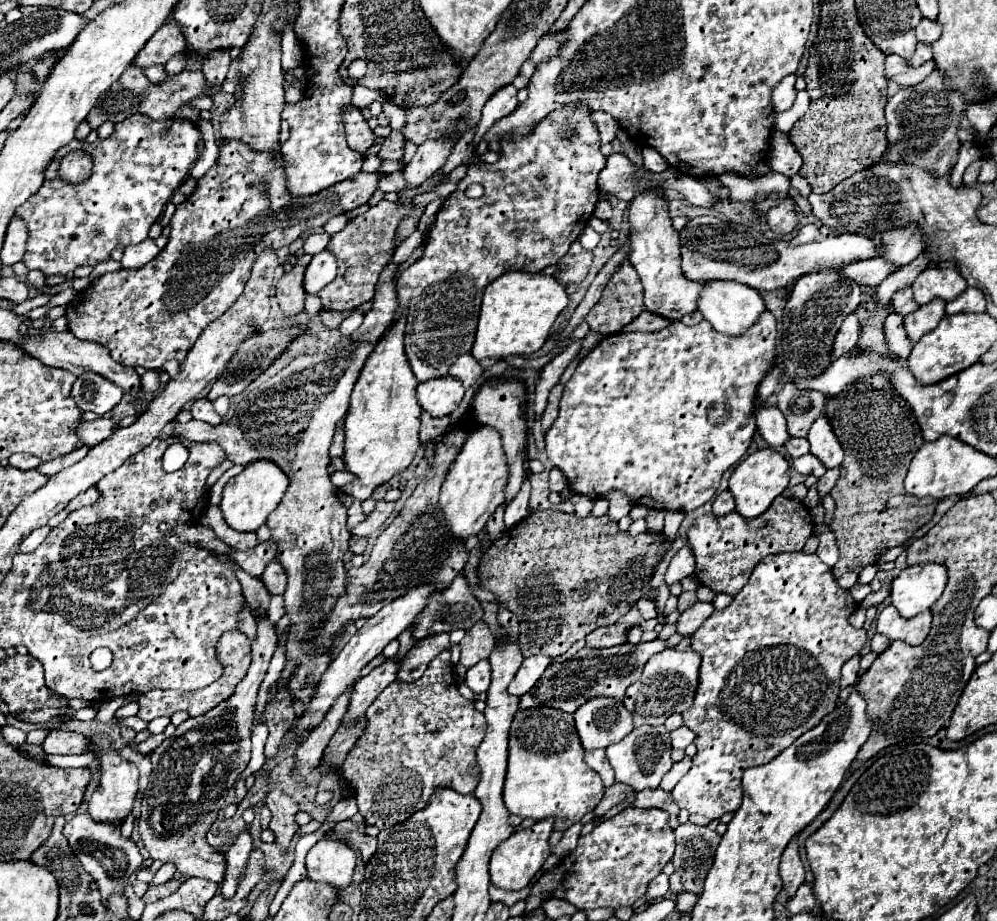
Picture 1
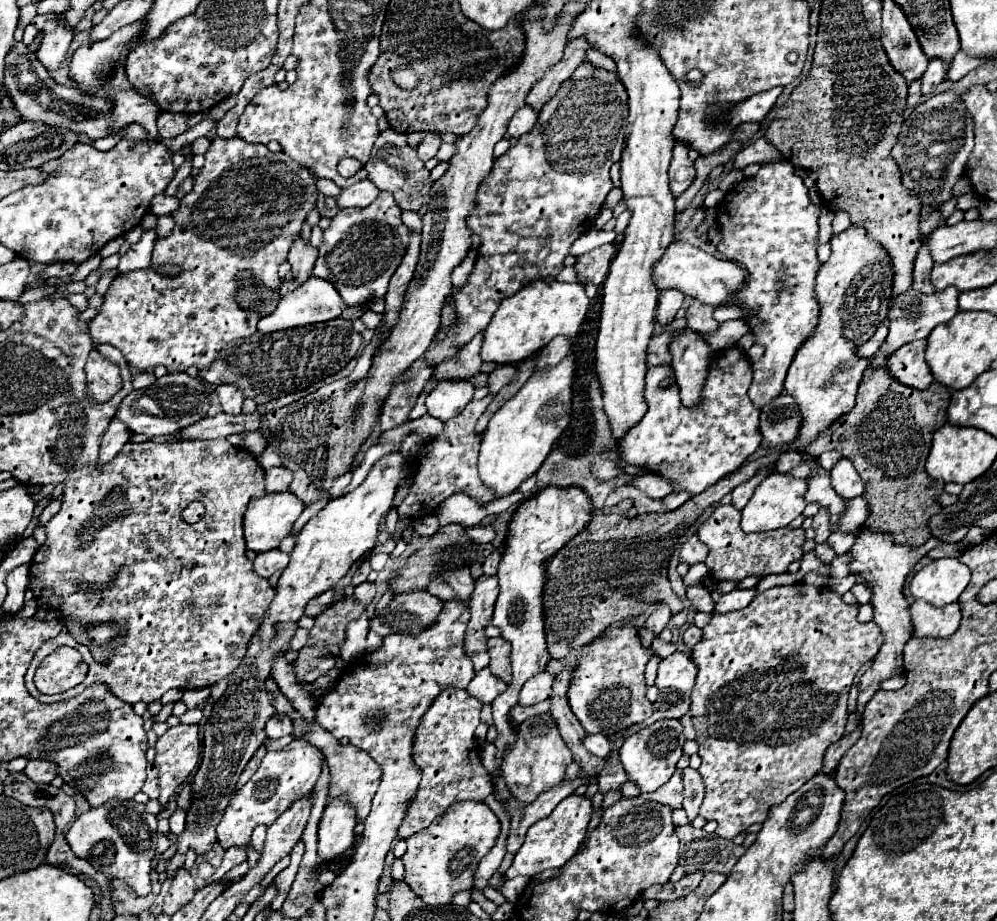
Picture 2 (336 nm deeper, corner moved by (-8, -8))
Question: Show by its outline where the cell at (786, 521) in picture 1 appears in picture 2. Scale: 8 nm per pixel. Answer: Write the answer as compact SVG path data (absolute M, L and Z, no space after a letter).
M719 506L711 518L701 524L697 536L703 544L707 544L709 554L705 566L709 568L709 576L715 582L733 580L739 582L747 576L765 576L765 574L783 574L789 564L801 560L805 546L805 530L803 528L783 528L783 532L773 534L745 534L739 526L741 512L735 506Z

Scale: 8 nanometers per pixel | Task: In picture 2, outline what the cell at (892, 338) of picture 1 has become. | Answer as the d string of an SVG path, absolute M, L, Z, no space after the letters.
M913 340L891 354L887 366L891 366L891 374L895 374L899 382L921 390L933 382L931 370L925 364L925 346L927 340Z

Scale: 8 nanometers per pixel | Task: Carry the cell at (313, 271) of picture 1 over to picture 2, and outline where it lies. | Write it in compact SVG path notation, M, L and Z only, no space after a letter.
M311 276L305 284L301 284L293 292L285 294L279 300L275 312L269 314L269 316L263 316L259 320L257 330L259 332L275 332L275 330L287 330L287 328L295 328L295 326L307 326L307 324L315 324L315 322L325 322L325 320L331 320L331 318L339 318L345 308L347 308L345 302L339 298L339 292L335 290L335 286L331 286L331 282Z

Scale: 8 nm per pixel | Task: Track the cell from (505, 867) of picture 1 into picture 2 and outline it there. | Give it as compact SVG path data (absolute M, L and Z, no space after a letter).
M571 794L565 800L561 800L557 804L557 808L545 820L539 820L537 824L533 824L529 828L523 846L515 854L511 868L505 872L507 878L515 878L515 876L529 876L531 878L543 870L561 868L577 852L581 840L585 838L585 830L591 820L591 814L593 814L591 800L587 800L583 796Z

